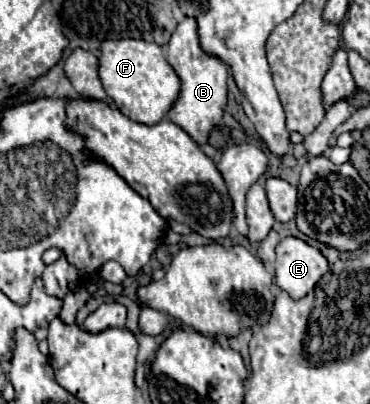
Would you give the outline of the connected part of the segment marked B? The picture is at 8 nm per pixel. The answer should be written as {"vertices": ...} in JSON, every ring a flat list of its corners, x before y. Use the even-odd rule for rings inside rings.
{"vertices":[[185,16,183,22,175,28,167,44,167,62,173,66,181,78,181,94,173,108,169,110,169,120,181,126,197,144,205,144,209,132,221,122,223,110,227,104,227,64,211,54,207,54,199,44,197,22,191,16]]}

